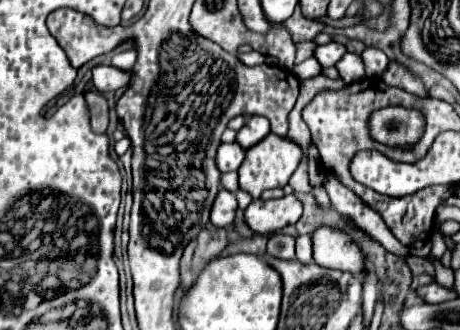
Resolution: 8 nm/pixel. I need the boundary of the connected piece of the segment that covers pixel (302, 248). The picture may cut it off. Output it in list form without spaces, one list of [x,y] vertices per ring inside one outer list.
[[[297,236],[297,260],[301,262],[313,262],[311,252],[311,236]]]

